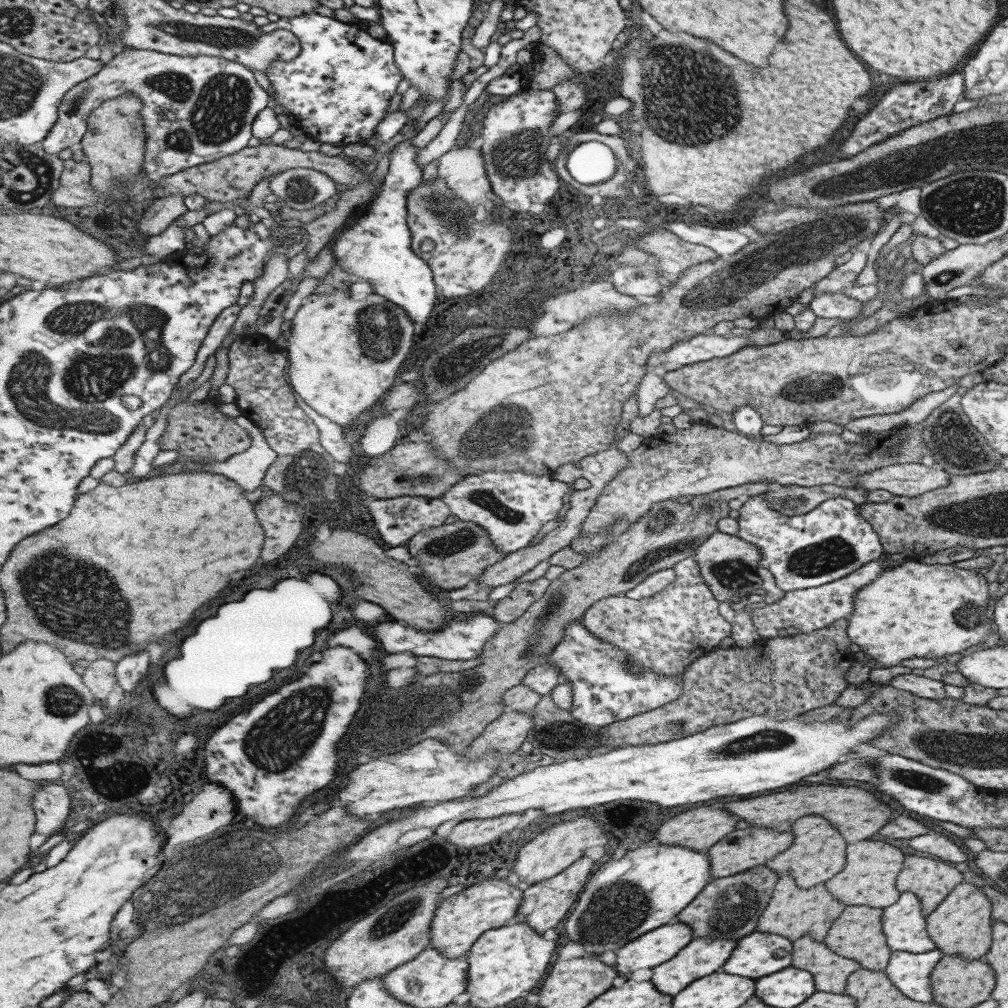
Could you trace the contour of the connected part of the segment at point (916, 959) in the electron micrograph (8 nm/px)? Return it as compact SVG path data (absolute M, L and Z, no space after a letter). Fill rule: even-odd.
M936 948L917 954L892 951L882 971L903 996L929 1004L932 1000L929 973L942 955Z

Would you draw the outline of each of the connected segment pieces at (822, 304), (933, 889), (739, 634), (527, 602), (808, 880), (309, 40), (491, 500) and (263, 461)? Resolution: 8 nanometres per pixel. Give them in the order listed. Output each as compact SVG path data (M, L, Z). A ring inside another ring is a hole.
M819 293L809 304L809 309L816 317L824 319L851 320L863 312L862 302L847 298L841 293Z
M913 855L903 859L894 885L900 893L912 892L919 899L921 914L926 917L949 894L949 891L961 882L961 872L955 869L953 864Z
M727 601L718 603L718 614L730 624L730 637L734 646L751 647L761 638L757 635L756 628L751 622L750 612L749 610L735 612L730 605Z
M544 577L518 584L508 596L495 604L493 616L502 626L517 621L537 600L543 598L551 584L552 581Z
M802 816L791 823L789 831L792 834L791 846L762 864L778 877L792 876L797 888L807 890L824 883L843 868L847 842L822 816Z
M303 13L302 15L295 15L294 17L280 17L278 21L268 23L266 25L260 26L261 32L273 32L279 29L290 30L293 34L296 34L300 41L302 42L302 53L299 54L297 58L287 61L275 61L269 68L266 78L272 84L273 89L275 89L275 99L272 101L272 104L280 111L289 112L289 114L295 114L295 126L299 126L299 129L303 129L305 133L308 133L308 138L315 140L315 142L328 142L334 145L342 145L348 143L362 143L362 144L371 144L379 145L378 140L376 140L375 132L379 128L379 124L387 118L387 108L391 104L391 98L395 96L401 80L403 80L403 75L399 70L399 67L396 65L394 59L394 45L387 43L384 39L376 39L367 32L367 28L361 25L360 23L352 24L341 22L335 17L330 18L329 16L322 16L318 13Z
M491 470L467 475L452 486L443 499L459 519L486 528L497 550L512 553L527 547L547 522L562 519L561 514L568 506L563 498L571 485L571 482L557 480L554 475Z
M244 414L236 418L246 428L253 444L241 454L228 458L225 462L213 462L204 465L202 470L213 474L224 474L238 482L244 490L255 492L264 484L264 478L270 466L276 461L278 452L270 447L262 428L259 428Z

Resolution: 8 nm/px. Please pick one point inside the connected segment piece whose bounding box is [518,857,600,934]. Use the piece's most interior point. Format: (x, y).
(548, 902)

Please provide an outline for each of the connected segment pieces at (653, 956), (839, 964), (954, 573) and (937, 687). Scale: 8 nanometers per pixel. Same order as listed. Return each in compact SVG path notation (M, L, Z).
M672 921L631 941L618 950L616 970L629 976L639 968L654 969L655 966L673 958L695 936L690 926Z
M808 934L792 942L790 966L811 974L817 992L833 994L844 994L847 977L859 968L854 960L831 952Z
M920 559L905 561L901 566L881 571L879 578L853 594L853 612L846 619L846 636L851 643L881 666L895 666L907 658L935 659L947 654L980 647L984 637L993 634L995 623L985 619L989 601L988 584L981 573L962 570L952 565L920 563Z
M912 673L899 674L886 683L897 690L902 690L927 701L945 700L945 691L943 683L933 680L928 674L918 676Z

